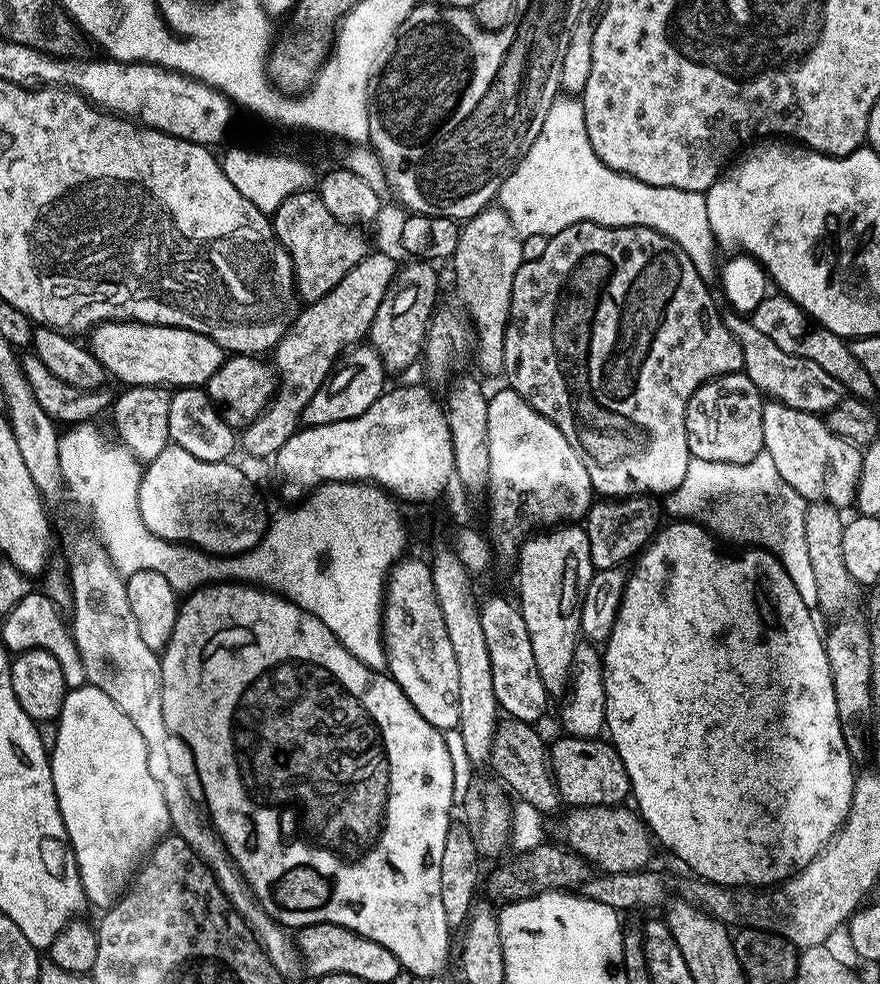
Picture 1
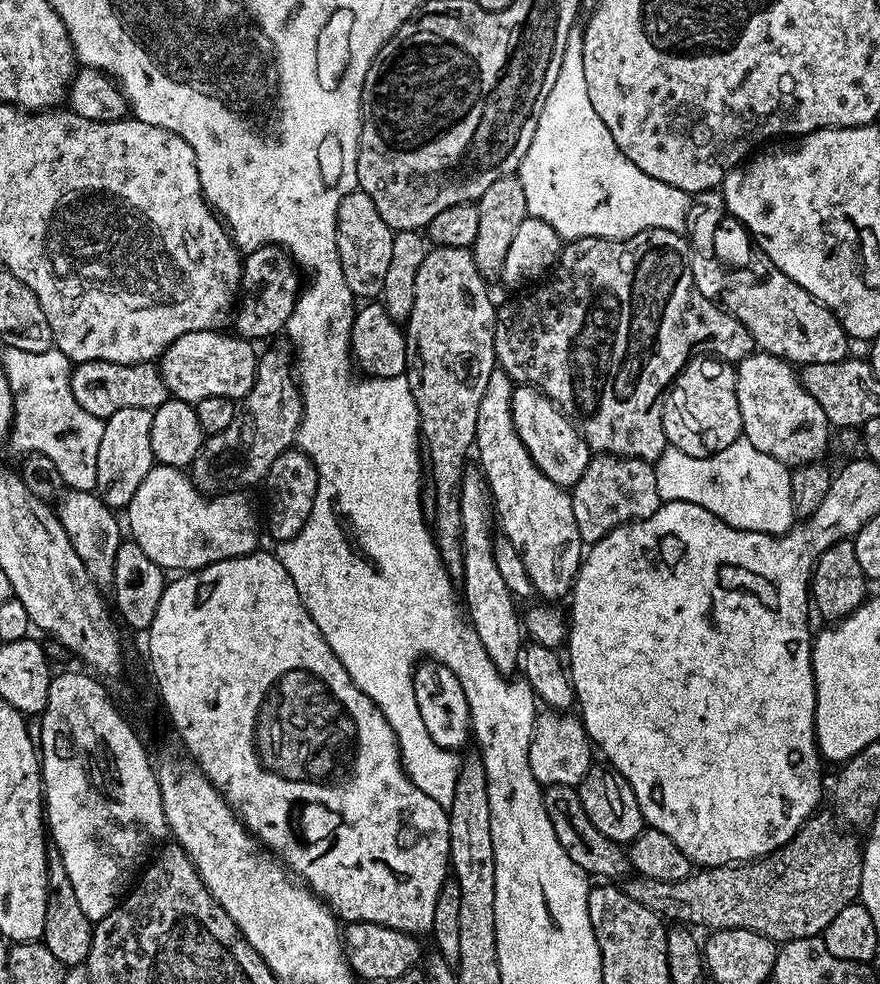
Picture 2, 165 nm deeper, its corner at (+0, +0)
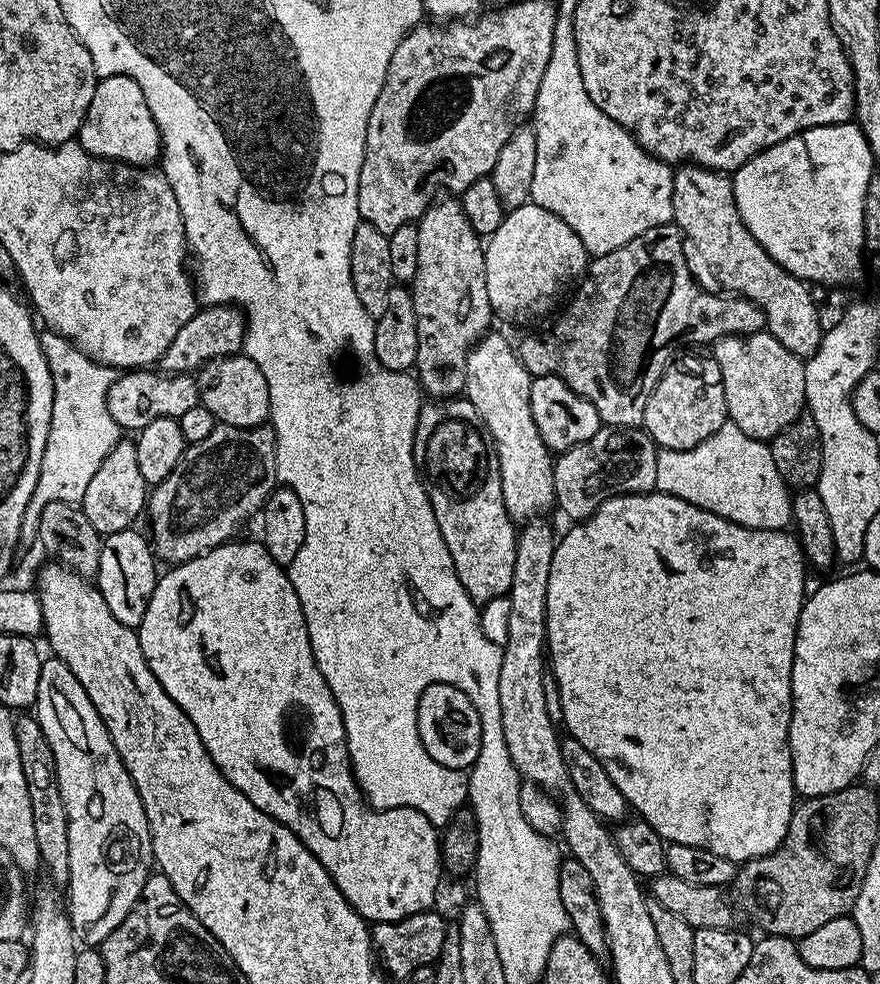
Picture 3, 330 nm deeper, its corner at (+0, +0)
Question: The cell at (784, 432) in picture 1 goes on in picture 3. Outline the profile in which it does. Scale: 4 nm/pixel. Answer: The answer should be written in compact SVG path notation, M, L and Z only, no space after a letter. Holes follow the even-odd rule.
M765 330L749 336L724 336L714 345L714 359L722 370L728 420L755 440L770 442L786 426L805 415L806 370L804 360L794 355L778 338Z

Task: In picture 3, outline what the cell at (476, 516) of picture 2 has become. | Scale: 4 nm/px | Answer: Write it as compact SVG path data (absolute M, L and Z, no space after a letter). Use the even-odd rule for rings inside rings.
M466 398L429 399L420 406L412 453L420 469L420 479L428 491L434 518L438 518L438 530L442 530L442 538L446 538L446 550L450 550L450 558L454 558L458 582L462 582L466 594L470 594L478 606L492 598L507 596L510 582L514 582L518 528L506 510L506 502L502 502L502 474L496 443L490 430L486 430L486 422L482 422L478 410L474 410Z

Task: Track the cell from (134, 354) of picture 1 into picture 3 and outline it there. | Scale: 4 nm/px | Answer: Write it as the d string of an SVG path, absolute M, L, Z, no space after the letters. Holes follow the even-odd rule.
M237 354L223 356L203 364L195 373L196 385L200 391L200 403L214 414L220 424L239 428L258 428L269 419L270 394L262 370L248 356Z

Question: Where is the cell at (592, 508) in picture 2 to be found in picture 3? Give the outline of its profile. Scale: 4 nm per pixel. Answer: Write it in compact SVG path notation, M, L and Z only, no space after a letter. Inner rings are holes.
M601 426L598 430L598 434L594 434L594 438L590 438L586 442L582 442L578 446L574 446L570 450L559 453L555 457L552 469L554 470L554 490L556 491L556 503L557 509L561 508L566 515L569 516L569 521L579 522L581 520L587 520L588 517L598 510L598 506L602 506L604 502L615 496L638 496L642 492L651 492L655 489L656 479L658 478L658 462L656 461L656 454L658 451L658 445L652 441L651 436L644 431L643 427L639 428L613 428L611 426Z

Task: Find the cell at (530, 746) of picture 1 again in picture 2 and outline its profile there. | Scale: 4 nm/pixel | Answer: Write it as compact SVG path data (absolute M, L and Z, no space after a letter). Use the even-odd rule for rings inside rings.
M550 784L543 789L543 794L546 814L550 814L550 826L554 826L554 834L558 834L562 850L570 854L570 859L582 871L587 872L589 877L603 878L608 882L619 881L632 872L627 851L610 838L606 838L606 834L602 834L602 830L598 830L598 826L594 826L594 822L586 818L586 810L582 810L579 791L573 785Z

